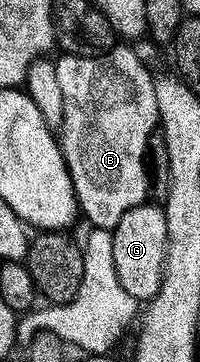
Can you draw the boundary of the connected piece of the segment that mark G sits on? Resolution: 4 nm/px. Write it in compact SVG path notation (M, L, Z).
M145 203L126 211L122 219L118 219L115 229L111 230L114 243L114 269L118 271L118 281L137 303L147 303L154 295L158 295L158 287L162 287L164 278L164 260L168 254L168 228L163 208L156 203Z

